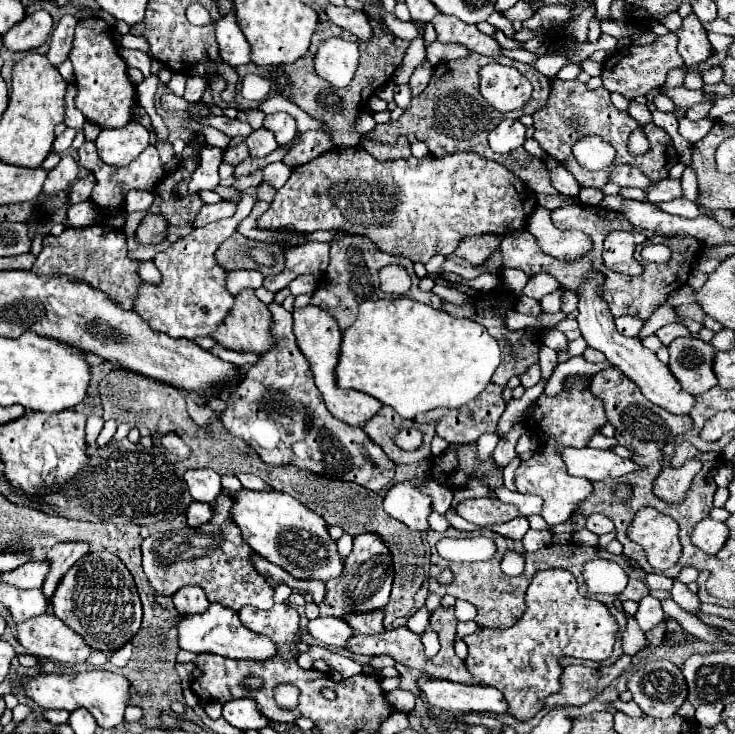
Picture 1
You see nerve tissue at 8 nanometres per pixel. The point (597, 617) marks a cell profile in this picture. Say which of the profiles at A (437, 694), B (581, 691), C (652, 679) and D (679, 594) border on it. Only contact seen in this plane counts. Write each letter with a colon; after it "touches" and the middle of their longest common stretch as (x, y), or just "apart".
A: touches (493, 687)
B: touches (558, 691)
C: apart
D: apart

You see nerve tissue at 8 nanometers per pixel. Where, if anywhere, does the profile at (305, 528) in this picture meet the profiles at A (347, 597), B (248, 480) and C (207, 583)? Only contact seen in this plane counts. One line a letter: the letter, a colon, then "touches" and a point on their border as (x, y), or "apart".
A: touches (341, 571)
B: touches (257, 490)
C: touches (237, 526)

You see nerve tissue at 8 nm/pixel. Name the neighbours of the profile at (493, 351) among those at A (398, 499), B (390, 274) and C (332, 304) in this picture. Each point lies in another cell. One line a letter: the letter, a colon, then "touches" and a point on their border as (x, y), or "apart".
A: apart
B: touches (397, 296)
C: touches (360, 305)

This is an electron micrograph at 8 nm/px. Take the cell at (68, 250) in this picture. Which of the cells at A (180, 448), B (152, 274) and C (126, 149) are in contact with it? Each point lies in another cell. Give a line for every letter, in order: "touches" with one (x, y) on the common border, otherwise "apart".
A: apart
B: touches (137, 272)
C: apart

